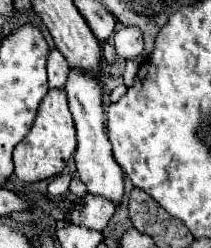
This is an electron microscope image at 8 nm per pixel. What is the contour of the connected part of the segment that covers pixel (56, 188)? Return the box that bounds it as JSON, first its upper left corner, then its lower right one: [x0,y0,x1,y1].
[48,174,72,196]

